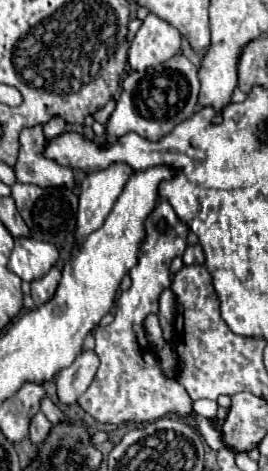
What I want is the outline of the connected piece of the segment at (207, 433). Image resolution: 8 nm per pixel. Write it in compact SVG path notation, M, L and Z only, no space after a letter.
M194 414L194 418L196 418L196 422L198 422L198 430L200 430L200 434L202 434L202 438L206 440L206 444L212 448L212 450L220 450L224 444L222 444L222 436L210 426L210 422L208 422L208 418L202 418L202 416L196 416Z

